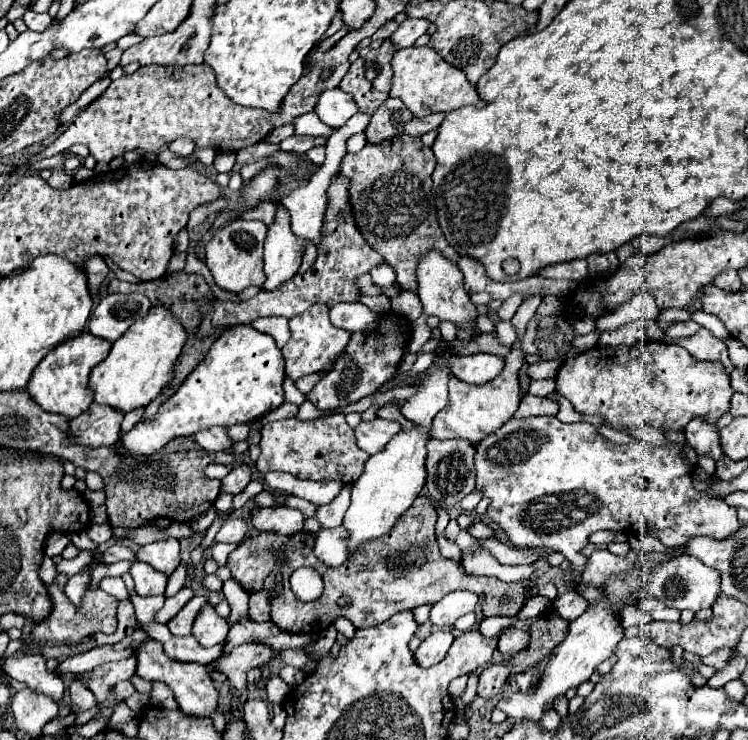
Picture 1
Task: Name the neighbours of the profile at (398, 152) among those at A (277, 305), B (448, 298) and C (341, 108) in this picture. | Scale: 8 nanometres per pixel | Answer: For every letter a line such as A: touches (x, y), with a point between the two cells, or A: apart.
A: touches (353, 219)
B: touches (420, 257)
C: apart

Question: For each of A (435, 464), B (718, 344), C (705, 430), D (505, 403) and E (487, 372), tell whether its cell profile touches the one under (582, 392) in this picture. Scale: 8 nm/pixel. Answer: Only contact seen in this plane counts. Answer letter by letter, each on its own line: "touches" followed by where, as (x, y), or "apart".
A: apart
B: touches (698, 358)
C: touches (698, 417)
D: apart
E: apart

